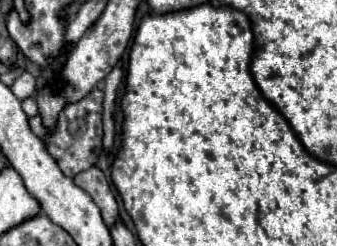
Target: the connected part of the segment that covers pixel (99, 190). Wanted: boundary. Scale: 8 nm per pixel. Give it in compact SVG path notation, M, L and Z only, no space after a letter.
M93 166L77 174L73 182L93 198L93 202L99 206L103 214L103 220L107 222L107 226L111 226L117 220L117 202L115 202L115 196L111 194L105 174L97 166Z

